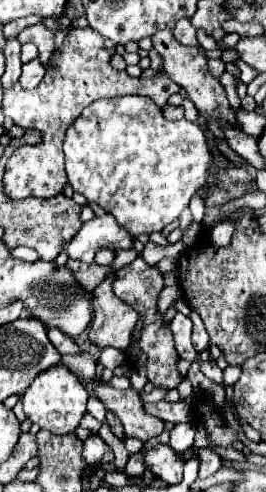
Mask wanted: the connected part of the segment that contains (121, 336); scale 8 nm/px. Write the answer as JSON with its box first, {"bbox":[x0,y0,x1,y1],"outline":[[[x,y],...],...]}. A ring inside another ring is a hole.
{"bbox":[88,274,138,350],"outline":[[[110,274],[96,290],[94,290],[94,320],[92,320],[92,326],[90,326],[90,332],[88,332],[88,340],[90,344],[98,346],[100,350],[102,348],[118,348],[118,350],[126,350],[128,344],[130,344],[130,336],[132,336],[132,330],[138,322],[138,314],[132,306],[124,304],[122,300],[118,300],[112,292],[112,278],[114,274]]]}

